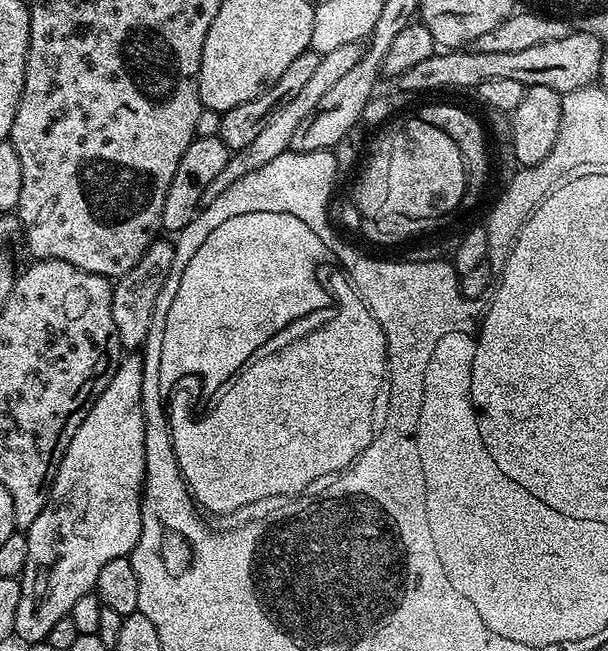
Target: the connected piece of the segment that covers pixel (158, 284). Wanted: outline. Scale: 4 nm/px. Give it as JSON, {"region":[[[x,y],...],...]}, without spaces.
{"region":[[[171,239],[153,240],[146,254],[138,258],[138,266],[119,277],[112,285],[112,309],[114,310],[114,326],[118,330],[120,347],[124,350],[143,349],[150,334],[150,326],[157,319],[156,303],[158,294],[162,294],[162,286],[174,266],[175,243]]]}

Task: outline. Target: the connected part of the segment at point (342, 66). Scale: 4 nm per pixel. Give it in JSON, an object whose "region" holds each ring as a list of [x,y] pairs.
{"region":[[[350,42],[347,46],[337,46],[335,50],[323,53],[317,68],[314,69],[314,75],[303,84],[302,91],[294,94],[294,98],[290,98],[290,102],[283,104],[268,119],[266,126],[262,126],[262,131],[254,138],[254,142],[250,142],[248,148],[243,148],[229,155],[226,166],[222,166],[222,174],[218,174],[218,178],[214,178],[214,182],[210,182],[210,186],[206,186],[204,200],[210,201],[218,198],[218,194],[222,194],[222,190],[234,186],[234,182],[238,182],[238,178],[246,178],[246,174],[252,174],[259,167],[266,166],[266,162],[278,158],[278,154],[289,151],[294,138],[294,130],[298,130],[298,125],[304,119],[310,118],[310,114],[314,110],[314,106],[318,106],[322,94],[328,93],[345,74],[354,70],[354,66],[358,66],[363,54],[364,48],[354,42]]]}

